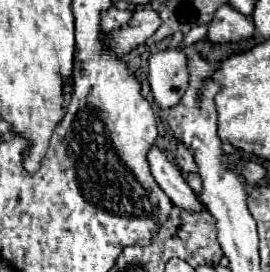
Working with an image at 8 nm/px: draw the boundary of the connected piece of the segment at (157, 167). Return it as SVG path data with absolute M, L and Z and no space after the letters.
M156 145L148 151L146 159L148 159L150 173L154 175L156 183L170 197L170 201L174 205L188 209L188 211L200 211L202 209L202 203L198 201L198 197L192 193L192 189L184 181L180 169L174 167Z

